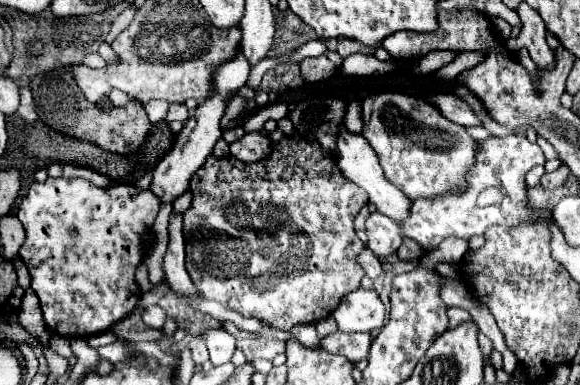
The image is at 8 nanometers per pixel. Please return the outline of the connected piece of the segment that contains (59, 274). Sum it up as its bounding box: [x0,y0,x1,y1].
[16,178,160,338]

